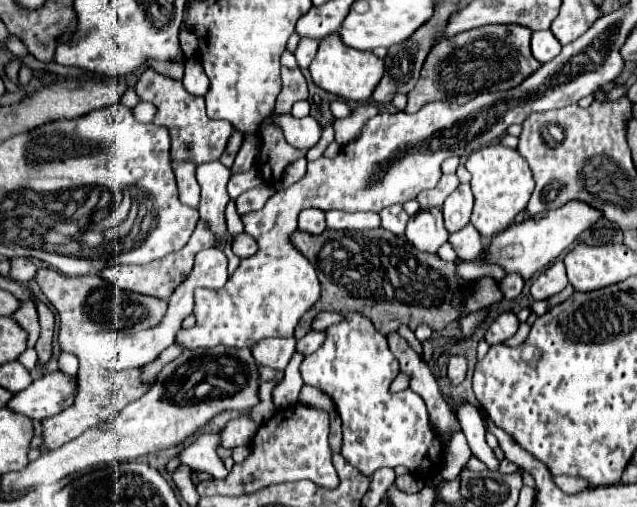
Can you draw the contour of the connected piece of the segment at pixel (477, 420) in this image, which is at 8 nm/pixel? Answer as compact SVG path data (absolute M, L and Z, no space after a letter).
M460 405L458 407L458 421L462 427L462 433L468 439L468 445L472 449L472 453L490 469L490 471L498 471L500 461L496 459L494 451L486 445L486 429L482 423L482 413L474 407L474 405Z

